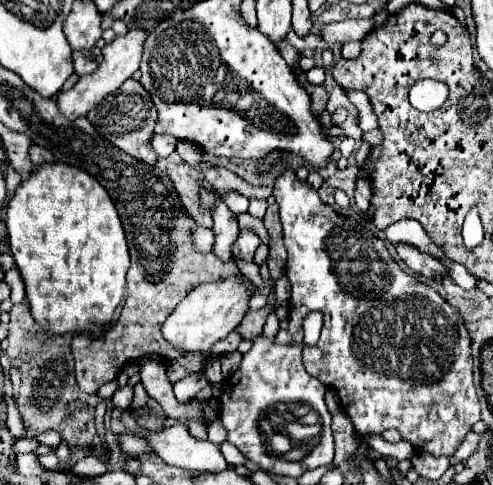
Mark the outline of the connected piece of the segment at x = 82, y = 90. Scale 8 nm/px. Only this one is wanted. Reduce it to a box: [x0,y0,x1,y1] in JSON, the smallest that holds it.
[58,27,148,119]

